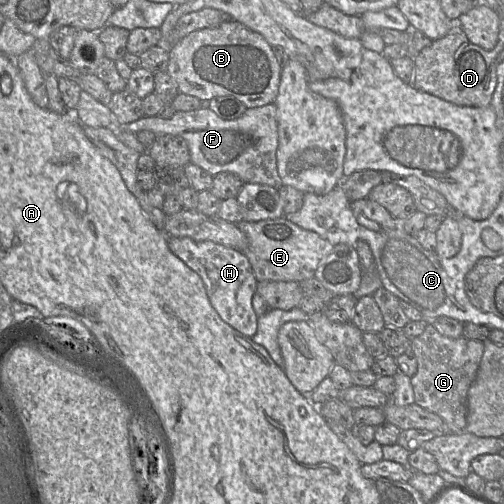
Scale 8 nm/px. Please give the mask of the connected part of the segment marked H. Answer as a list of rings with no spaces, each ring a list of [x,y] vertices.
[[[168,237],[168,246],[200,276],[210,303],[220,318],[241,334],[251,338],[258,323],[258,317],[252,306],[258,281],[245,253],[210,240],[195,241],[190,237]]]

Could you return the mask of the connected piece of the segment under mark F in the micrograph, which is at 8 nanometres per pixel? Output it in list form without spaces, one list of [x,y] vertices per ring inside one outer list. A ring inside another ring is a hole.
[[[275,103],[256,108],[247,108],[242,116],[224,120],[210,108],[193,111],[177,111],[169,118],[159,116],[142,117],[134,122],[118,125],[118,131],[138,133],[149,130],[160,135],[174,135],[184,138],[190,152],[190,162],[212,176],[220,172],[236,174],[243,183],[258,183],[279,189],[282,180],[277,170],[278,148],[277,107]]]

